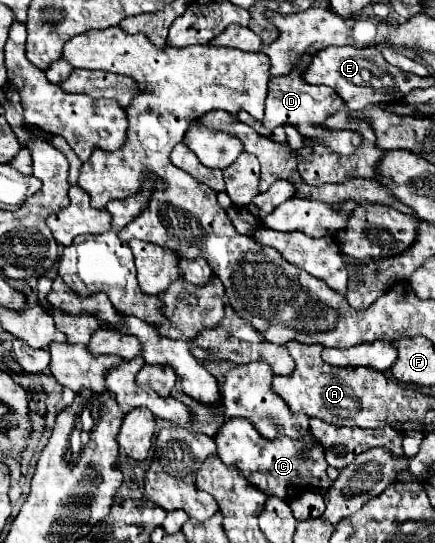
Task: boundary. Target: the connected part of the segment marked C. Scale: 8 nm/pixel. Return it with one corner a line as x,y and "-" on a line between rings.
232,418
222,424
222,432
214,436
218,446
218,458
224,464
234,464
240,474
258,490
268,496
292,500
304,490
326,494
332,488
332,480
326,472
324,446
308,432
298,438
278,434
274,440
258,436
254,426
246,418

